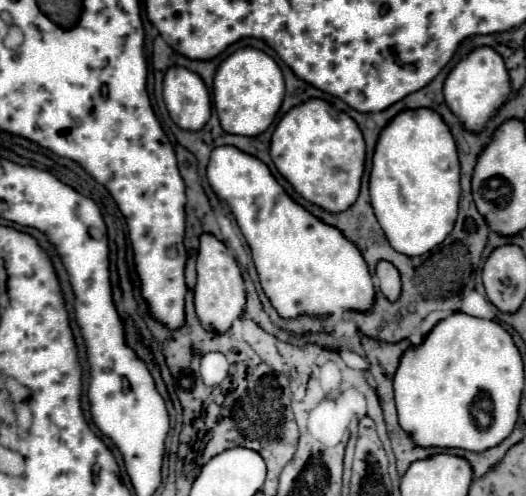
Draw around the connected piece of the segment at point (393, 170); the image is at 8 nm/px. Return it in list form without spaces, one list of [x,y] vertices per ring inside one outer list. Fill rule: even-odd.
[[[405,110],[381,132],[369,178],[371,206],[393,250],[419,256],[439,246],[455,226],[459,204],[459,158],[443,118],[429,110]]]

